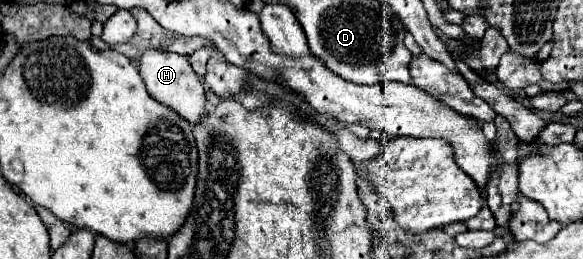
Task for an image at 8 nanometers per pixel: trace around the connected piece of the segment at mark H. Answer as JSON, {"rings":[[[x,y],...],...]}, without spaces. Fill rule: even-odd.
{"rings":[[[148,49],[148,51],[142,53],[142,59],[138,61],[138,71],[140,71],[140,75],[146,83],[148,93],[156,101],[160,101],[160,103],[168,105],[170,109],[174,109],[178,115],[182,115],[192,125],[202,119],[202,115],[206,113],[204,85],[202,85],[202,79],[194,73],[194,69],[190,67],[190,63],[184,55]]]}

